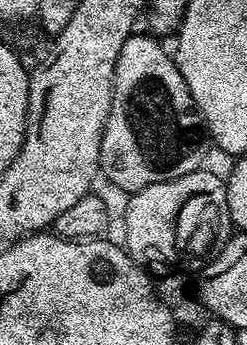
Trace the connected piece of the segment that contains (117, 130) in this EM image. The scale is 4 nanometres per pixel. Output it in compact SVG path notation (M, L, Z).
M132 33L131 37L125 40L117 56L111 107L101 136L99 153L102 177L107 177L117 189L127 190L126 192L149 188L149 184L161 184L165 180L177 180L177 176L185 176L200 169L204 165L203 157L207 154L208 146L204 127L196 117L195 102L191 99L189 88L177 68L174 57L168 51L166 54L155 43L158 41L154 37L145 38L139 33Z

